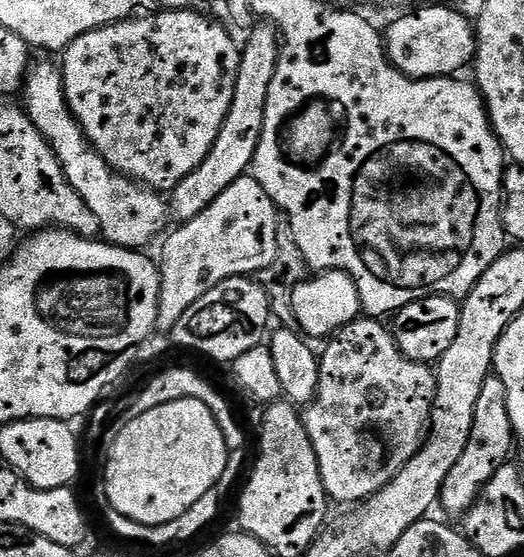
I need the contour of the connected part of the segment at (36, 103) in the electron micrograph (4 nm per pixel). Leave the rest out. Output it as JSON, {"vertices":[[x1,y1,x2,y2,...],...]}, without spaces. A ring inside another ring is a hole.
{"vertices":[[35,63,31,67,26,73,25,96,26,115,30,117,36,130,40,130,40,134,52,146,76,194,80,194,88,210,96,214,102,227,101,235,119,248,145,249,145,244,165,226,166,220,168,221,167,201,163,197,161,200,158,197,161,195,155,189,147,188,131,180,129,176,122,176,119,172,115,172,99,152,91,149,86,141,86,135,82,132,82,127,78,125,76,118,70,112,62,85,62,73,57,63]]}

